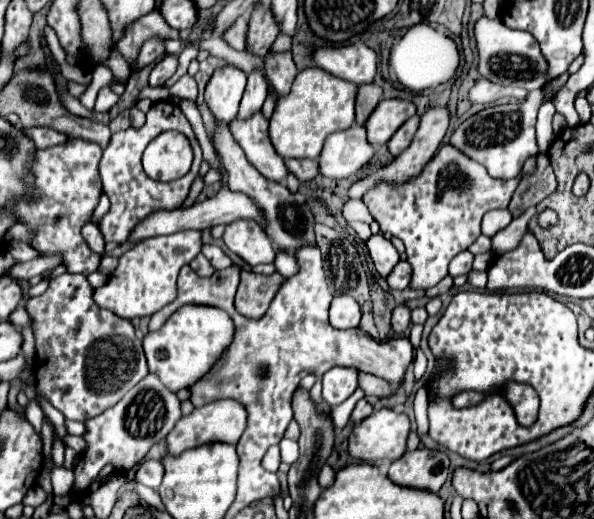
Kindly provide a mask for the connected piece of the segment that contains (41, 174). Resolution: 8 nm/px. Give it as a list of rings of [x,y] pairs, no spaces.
[[[80,138],[68,140],[60,146],[36,150],[36,164],[32,166],[32,172],[36,176],[36,192],[32,198],[20,198],[16,202],[18,220],[36,228],[32,246],[40,250],[40,254],[60,252],[64,256],[68,272],[78,272],[84,276],[94,272],[100,262],[100,254],[94,254],[80,236],[80,228],[92,218],[102,192],[98,176],[100,156],[102,148],[98,144],[84,142]]]

